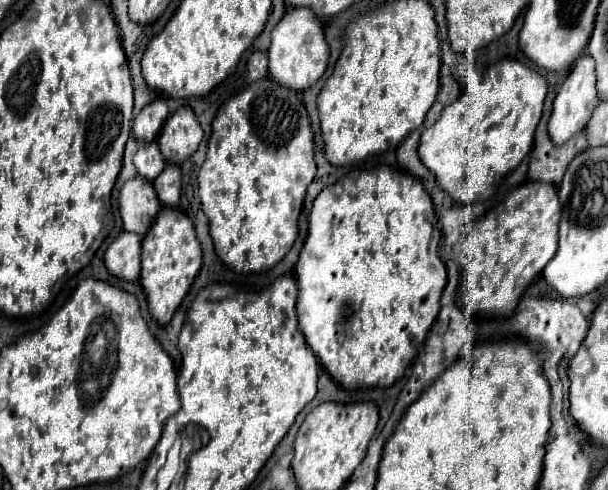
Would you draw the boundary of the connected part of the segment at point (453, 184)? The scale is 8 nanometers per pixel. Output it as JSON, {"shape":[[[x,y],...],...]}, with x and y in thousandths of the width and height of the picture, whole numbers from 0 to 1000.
{"shape":[[[824,122],[811,139],[801,143],[798,163],[791,176],[771,176],[752,208],[735,216],[735,224],[722,237],[722,245],[692,273],[689,314],[692,331],[706,339],[706,351],[715,355],[719,376],[732,388],[748,412],[778,416],[808,404],[817,392],[817,371],[824,371],[837,351],[844,351],[863,314],[877,298],[877,273],[883,249],[893,233],[893,208],[900,196],[900,167],[896,159],[873,143],[870,135],[850,122]]]}

